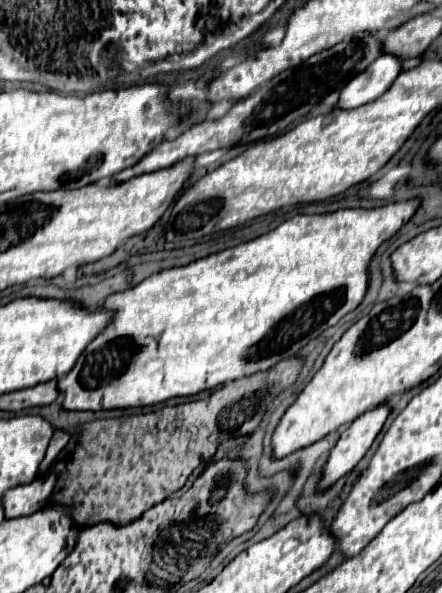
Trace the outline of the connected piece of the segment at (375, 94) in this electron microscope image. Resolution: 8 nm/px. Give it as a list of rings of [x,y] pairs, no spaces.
[[[381,54],[363,74],[355,76],[341,92],[339,108],[357,108],[379,98],[401,72],[403,60],[393,54]]]

